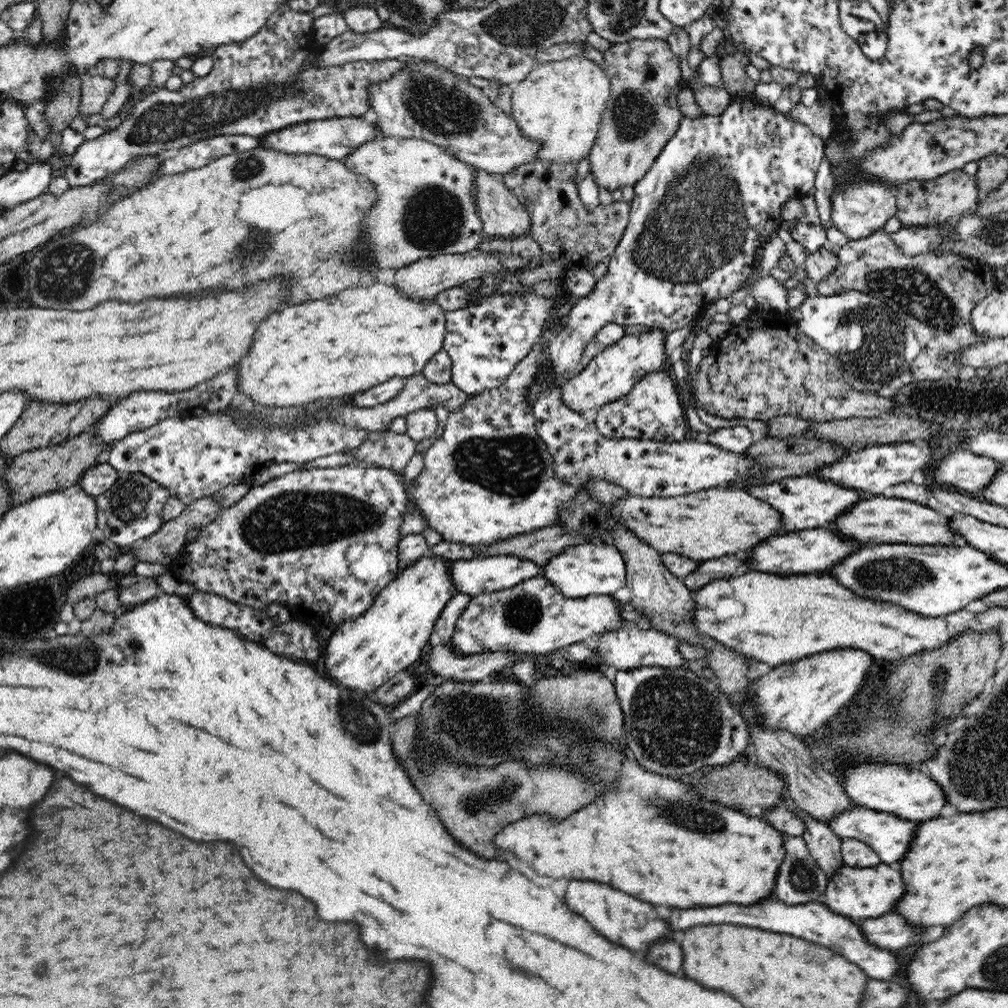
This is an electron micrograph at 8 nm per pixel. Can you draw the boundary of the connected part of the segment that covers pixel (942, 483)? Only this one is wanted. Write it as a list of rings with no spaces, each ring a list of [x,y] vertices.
[[[958,448],[952,453],[946,454],[934,470],[927,475],[931,475],[933,484],[940,486],[941,488],[948,488],[952,490],[958,490],[960,493],[967,494],[969,492],[978,492],[982,490],[984,486],[990,484],[992,476],[996,474],[996,468],[1000,468],[1002,464],[992,459],[978,456],[972,451],[968,451],[964,448]]]

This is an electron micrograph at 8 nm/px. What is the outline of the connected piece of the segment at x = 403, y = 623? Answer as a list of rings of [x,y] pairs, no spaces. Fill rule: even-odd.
[[[427,555],[419,558],[380,590],[364,614],[332,626],[321,656],[328,679],[339,687],[368,695],[424,657],[436,620],[454,595],[452,581],[446,573],[448,564],[451,564],[448,559]]]

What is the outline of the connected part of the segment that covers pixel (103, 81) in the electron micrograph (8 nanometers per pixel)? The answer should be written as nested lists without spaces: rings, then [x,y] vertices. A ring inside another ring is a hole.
[[[84,74],[81,76],[79,112],[86,116],[98,114],[113,95],[114,89],[115,81],[112,79]]]

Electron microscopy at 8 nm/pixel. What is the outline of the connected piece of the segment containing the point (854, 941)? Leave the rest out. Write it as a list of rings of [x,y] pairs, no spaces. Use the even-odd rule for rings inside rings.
[[[768,896],[764,902],[756,902],[752,906],[712,906],[712,920],[702,920],[706,916],[706,908],[688,908],[688,910],[670,910],[668,924],[672,930],[684,930],[688,926],[698,926],[698,924],[738,924],[738,926],[754,926],[778,934],[792,934],[822,946],[832,948],[836,954],[848,958],[852,964],[860,966],[870,978],[878,980],[890,980],[892,976],[898,974],[900,962],[897,956],[888,950],[880,950],[876,945],[868,943],[862,931],[858,929],[855,921],[845,916],[833,913],[826,905],[817,902],[804,902],[804,904],[784,904],[776,896]]]

